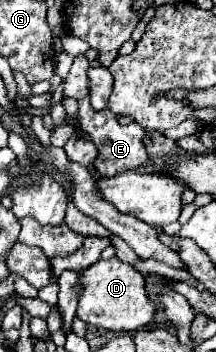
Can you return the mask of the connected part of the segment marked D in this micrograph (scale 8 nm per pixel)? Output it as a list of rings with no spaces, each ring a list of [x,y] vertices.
[[[117,256],[109,260],[97,260],[93,266],[85,268],[81,274],[81,284],[83,292],[79,298],[77,316],[91,326],[101,326],[117,332],[135,332],[155,318],[157,306],[147,294],[145,276],[131,264],[121,262]]]

